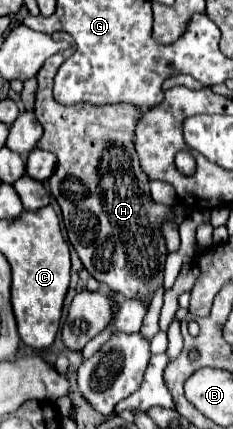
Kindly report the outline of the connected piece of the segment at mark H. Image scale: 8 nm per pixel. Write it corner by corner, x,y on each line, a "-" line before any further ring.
67,32
52,34
54,40
71,42
69,50
55,54
43,64
43,70
37,74
37,96
35,96
35,116
45,128
43,138
39,140
41,150
49,150
57,156
55,174
49,178
49,188
61,206
63,224
67,236
77,250
83,266
89,274
107,284
109,290
123,294
125,298
135,298
135,294
151,294
163,284
163,266
167,258
165,238
161,226
165,220
173,218
171,206
153,202
149,194
149,178
141,170
139,156
135,152
135,124
137,124
137,110
131,106
63,106
53,98
53,76
55,68
67,60
76,51
73,38

